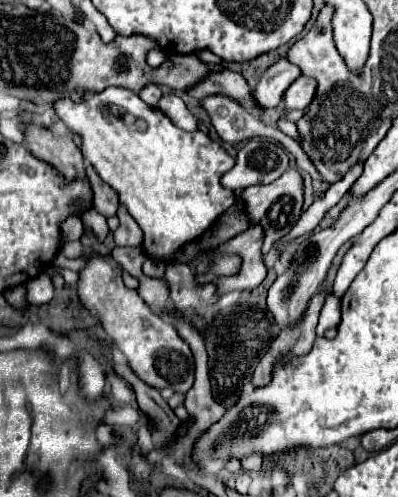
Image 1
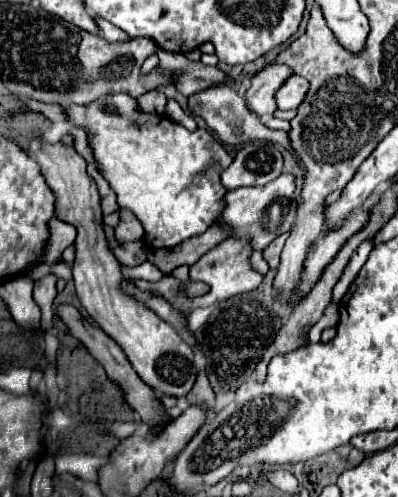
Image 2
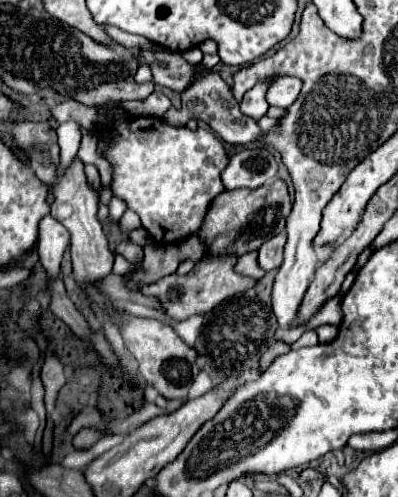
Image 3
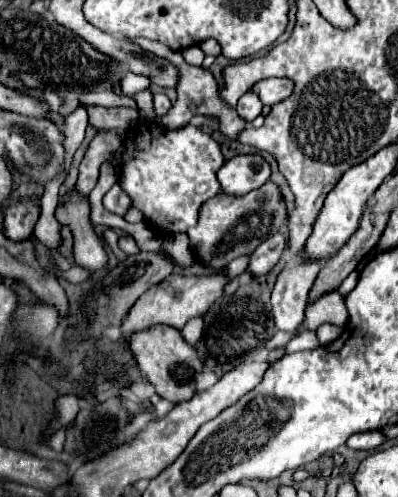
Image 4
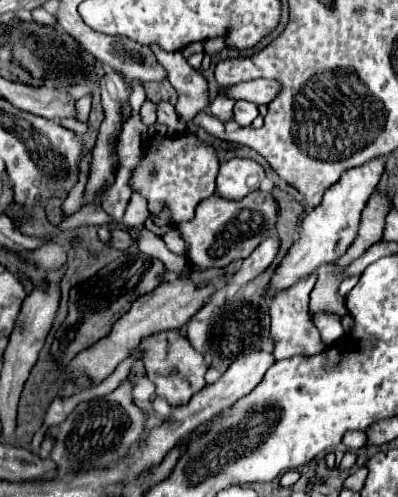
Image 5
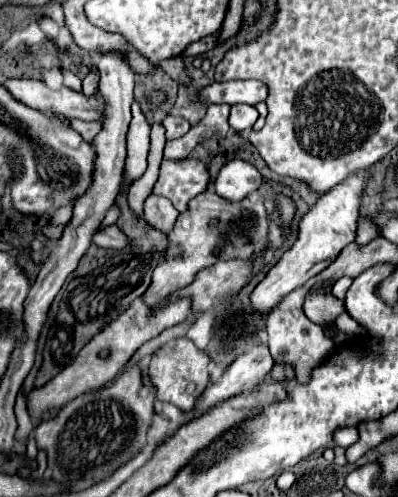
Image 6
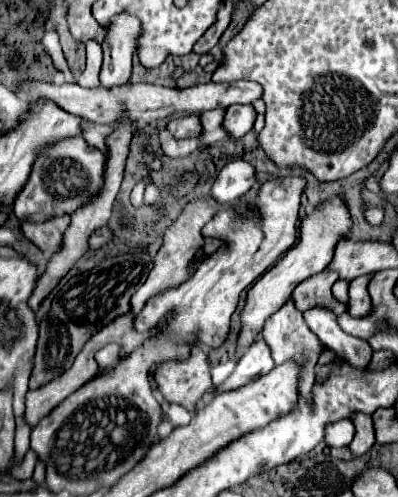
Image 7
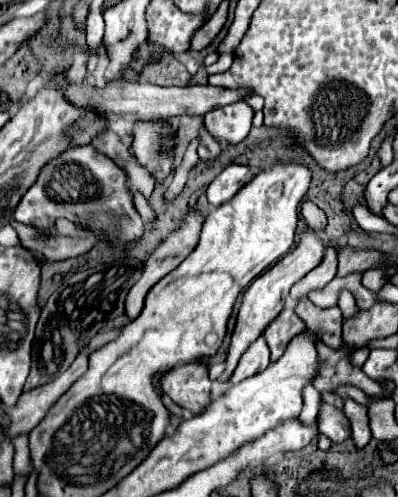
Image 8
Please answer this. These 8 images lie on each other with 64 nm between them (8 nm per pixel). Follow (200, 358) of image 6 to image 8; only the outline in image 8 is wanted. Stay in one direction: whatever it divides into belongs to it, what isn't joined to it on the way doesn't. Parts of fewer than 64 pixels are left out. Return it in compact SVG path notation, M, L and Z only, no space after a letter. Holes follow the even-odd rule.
M190 362L168 370L160 384L164 394L194 414L200 414L210 404L212 382L208 378L208 368L202 362Z

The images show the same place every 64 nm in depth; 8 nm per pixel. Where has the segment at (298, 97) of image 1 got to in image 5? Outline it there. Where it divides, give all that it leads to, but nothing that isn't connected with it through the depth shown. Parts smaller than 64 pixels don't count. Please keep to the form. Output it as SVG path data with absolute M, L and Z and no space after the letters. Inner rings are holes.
M248 80L248 82L220 88L218 94L228 96L230 100L248 100L254 104L268 104L278 90L280 88L274 80Z

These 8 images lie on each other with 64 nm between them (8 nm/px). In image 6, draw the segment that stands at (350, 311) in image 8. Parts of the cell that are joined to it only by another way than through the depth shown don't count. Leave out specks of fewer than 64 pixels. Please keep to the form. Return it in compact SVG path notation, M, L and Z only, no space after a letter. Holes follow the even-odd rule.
M340 278L340 280L336 280L334 286L332 286L332 294L334 294L336 298L344 300L344 298L346 298L346 290L350 288L350 284L352 284L352 278Z

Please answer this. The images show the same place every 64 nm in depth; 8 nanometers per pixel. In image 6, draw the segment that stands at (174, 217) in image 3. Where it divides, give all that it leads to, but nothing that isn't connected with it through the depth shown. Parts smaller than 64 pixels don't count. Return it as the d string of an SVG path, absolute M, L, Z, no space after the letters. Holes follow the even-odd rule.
M162 160L158 182L154 184L154 194L172 200L178 212L184 212L188 200L208 186L208 170L198 160Z

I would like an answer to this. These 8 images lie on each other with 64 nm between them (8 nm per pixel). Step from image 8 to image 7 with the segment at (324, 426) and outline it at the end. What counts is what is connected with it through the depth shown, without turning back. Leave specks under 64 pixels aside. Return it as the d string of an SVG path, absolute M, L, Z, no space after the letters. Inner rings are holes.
M342 418L334 424L326 424L324 442L328 446L348 446L354 438L354 424L348 418Z

